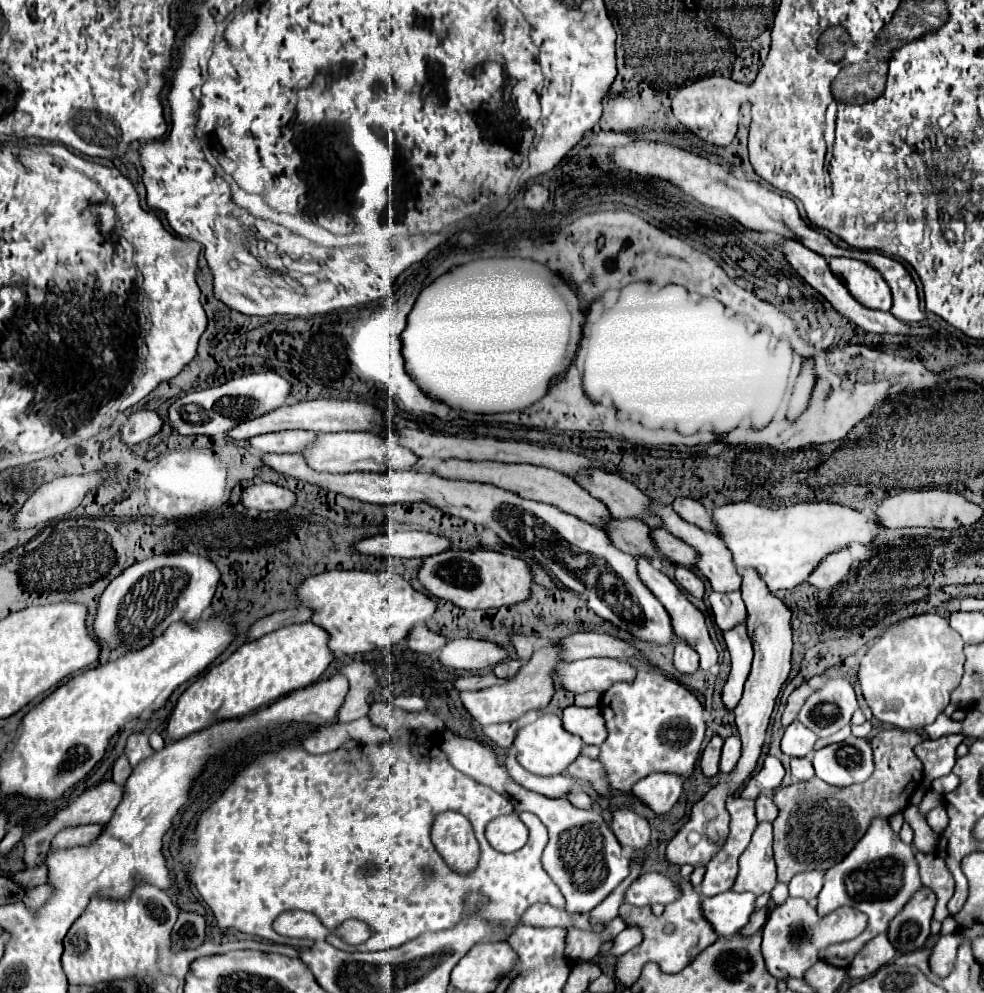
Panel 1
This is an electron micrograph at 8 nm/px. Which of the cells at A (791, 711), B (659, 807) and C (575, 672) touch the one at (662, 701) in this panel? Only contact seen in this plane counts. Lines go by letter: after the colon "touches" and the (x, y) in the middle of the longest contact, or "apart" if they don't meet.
A: apart
B: touches (656, 773)
C: touches (622, 681)

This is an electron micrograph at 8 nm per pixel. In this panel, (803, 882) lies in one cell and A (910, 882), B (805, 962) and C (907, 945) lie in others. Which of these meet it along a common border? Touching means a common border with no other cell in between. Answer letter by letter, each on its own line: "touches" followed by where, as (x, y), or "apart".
A: touches (821, 888)
B: touches (803, 899)
C: apart

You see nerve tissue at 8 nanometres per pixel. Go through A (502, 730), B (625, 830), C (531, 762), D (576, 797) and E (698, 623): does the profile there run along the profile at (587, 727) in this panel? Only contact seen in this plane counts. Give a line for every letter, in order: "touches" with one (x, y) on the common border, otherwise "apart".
A: apart
B: apart
C: touches (571, 733)
D: apart
E: apart

